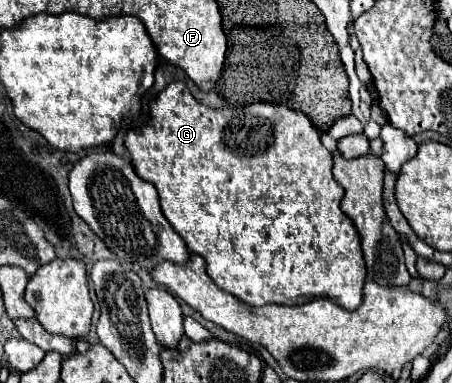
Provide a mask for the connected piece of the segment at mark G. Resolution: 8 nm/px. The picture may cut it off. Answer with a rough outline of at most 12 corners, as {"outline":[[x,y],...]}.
{"outline":[[182,81],[130,163],[220,289],[362,303],[332,153],[302,111]]}

